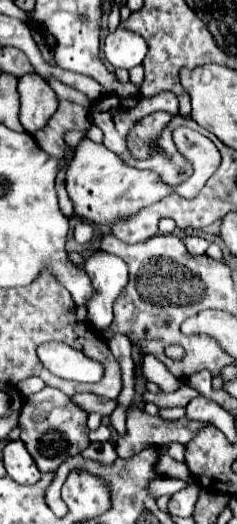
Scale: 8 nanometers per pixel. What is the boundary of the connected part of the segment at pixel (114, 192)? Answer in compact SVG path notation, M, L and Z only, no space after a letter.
M84 138L74 152L74 160L66 176L66 188L70 200L74 202L74 212L82 220L102 226L112 226L124 218L130 218L140 212L140 208L162 200L170 192L154 172L120 164L120 158L114 152L108 152L104 144L96 144L88 138Z

